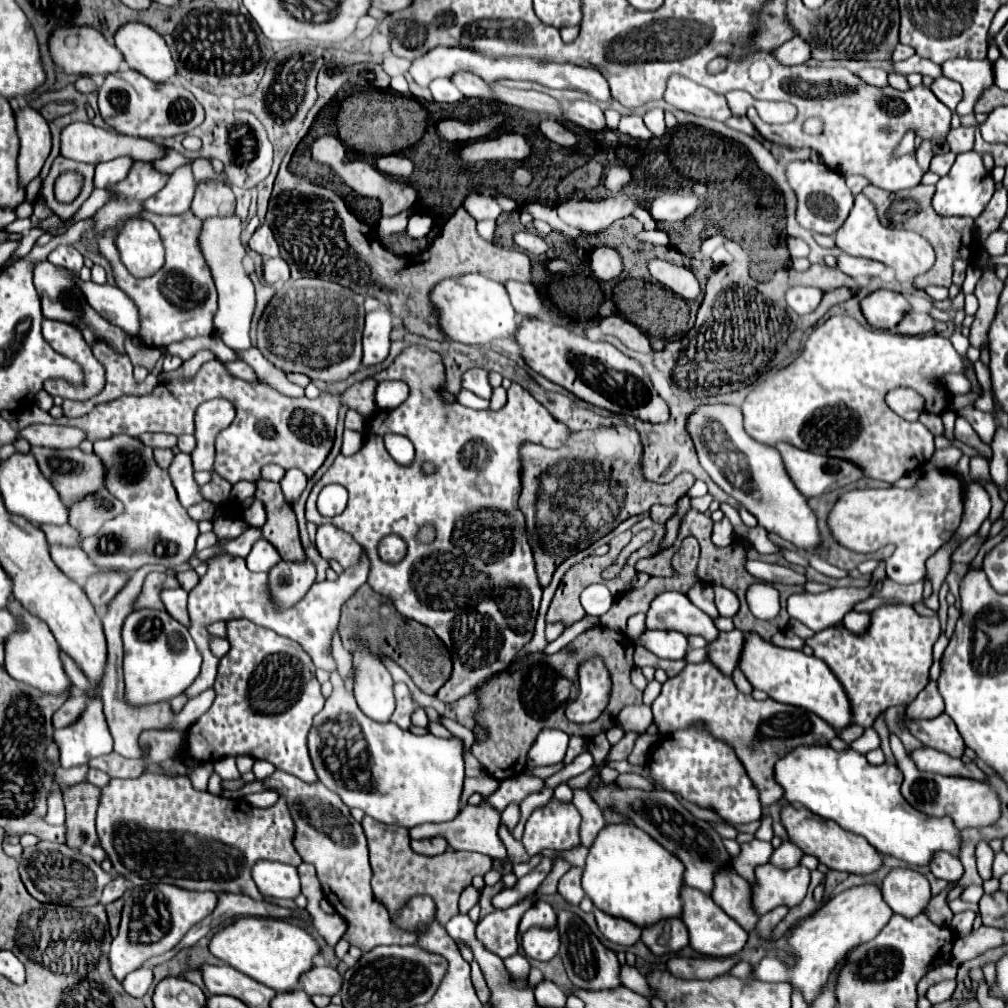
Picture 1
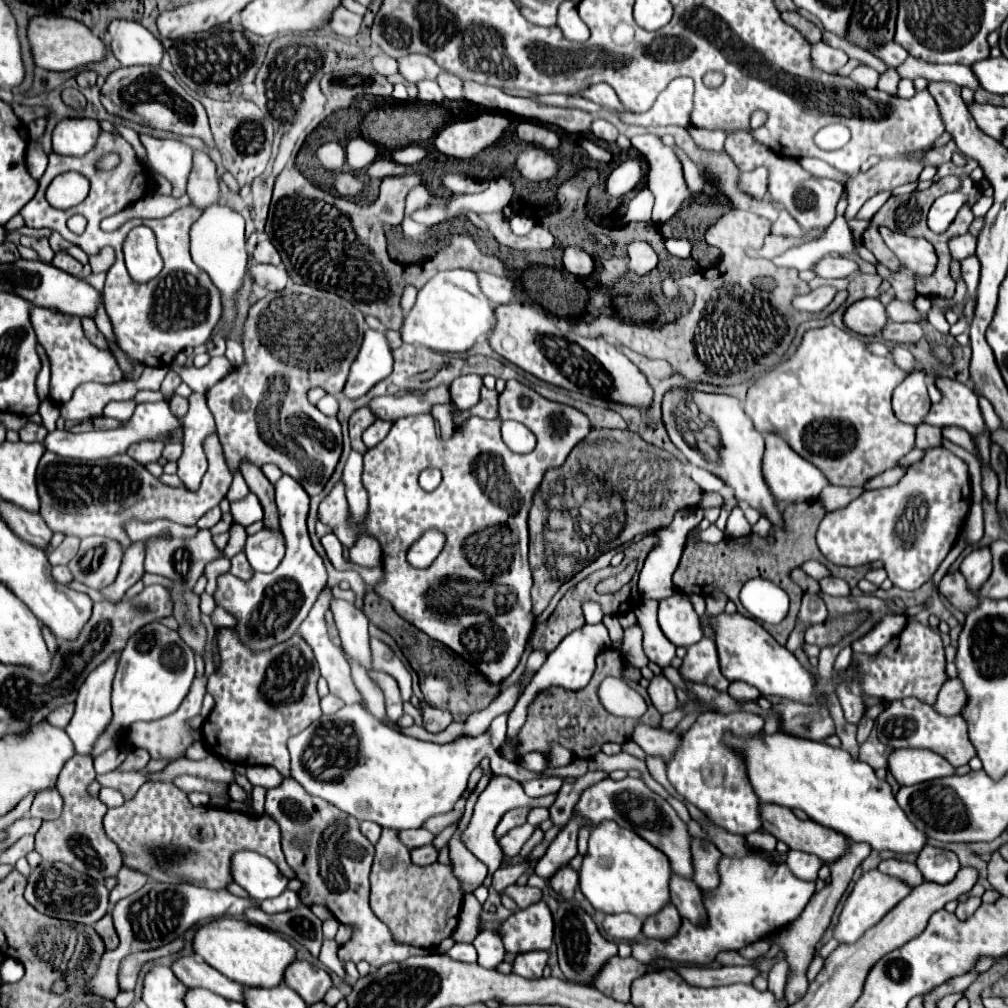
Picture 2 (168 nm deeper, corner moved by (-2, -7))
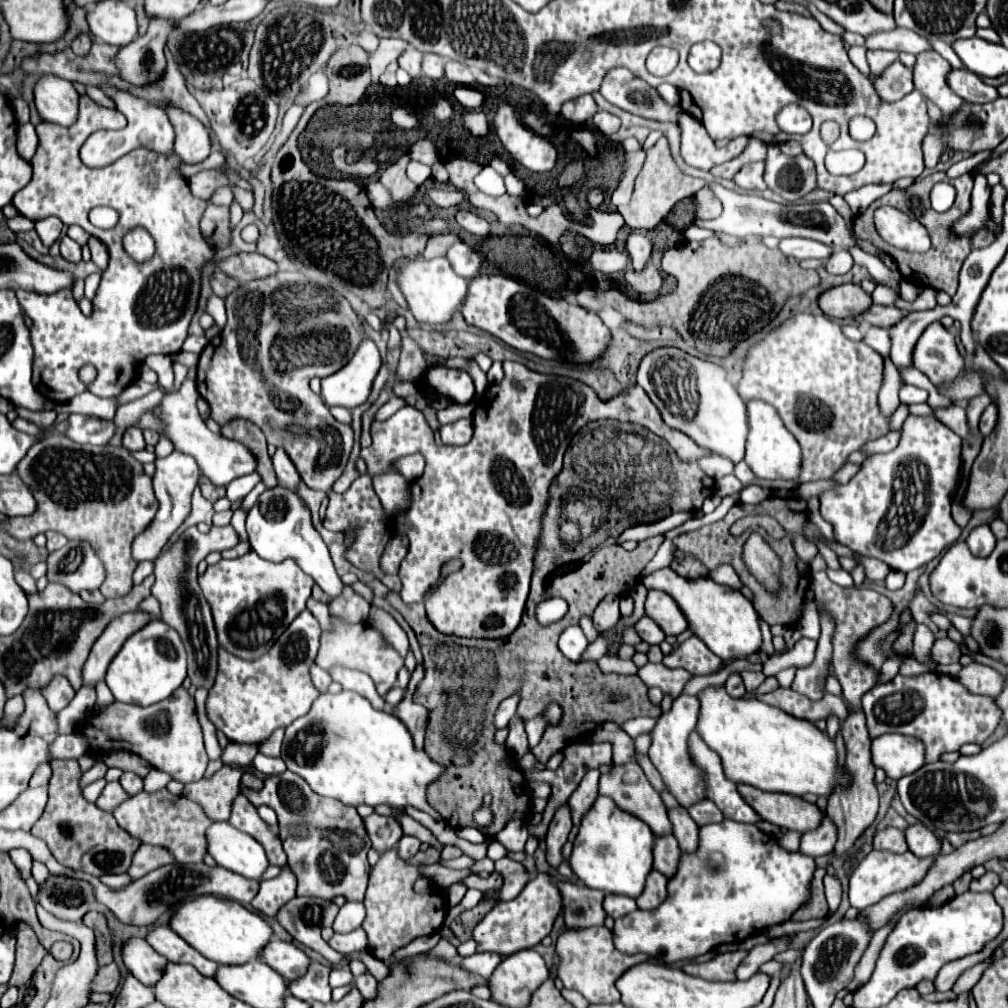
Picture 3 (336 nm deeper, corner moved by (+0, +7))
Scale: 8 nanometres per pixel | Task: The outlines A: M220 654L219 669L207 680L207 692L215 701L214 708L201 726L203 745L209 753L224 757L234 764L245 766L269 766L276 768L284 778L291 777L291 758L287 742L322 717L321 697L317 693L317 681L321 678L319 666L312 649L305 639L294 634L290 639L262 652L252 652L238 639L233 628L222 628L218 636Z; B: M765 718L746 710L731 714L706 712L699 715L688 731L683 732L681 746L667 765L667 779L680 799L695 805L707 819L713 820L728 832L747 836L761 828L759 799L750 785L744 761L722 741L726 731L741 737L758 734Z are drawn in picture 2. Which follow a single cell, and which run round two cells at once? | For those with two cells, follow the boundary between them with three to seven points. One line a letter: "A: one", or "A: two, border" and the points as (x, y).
A: one
B: one

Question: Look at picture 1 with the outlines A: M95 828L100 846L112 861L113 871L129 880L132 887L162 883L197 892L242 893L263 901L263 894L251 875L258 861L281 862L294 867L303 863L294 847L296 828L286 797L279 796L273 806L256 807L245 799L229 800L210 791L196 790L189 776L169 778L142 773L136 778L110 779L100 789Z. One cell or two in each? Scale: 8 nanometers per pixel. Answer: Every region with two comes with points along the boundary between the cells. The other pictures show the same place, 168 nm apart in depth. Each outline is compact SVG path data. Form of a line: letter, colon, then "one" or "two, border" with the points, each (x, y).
A: one

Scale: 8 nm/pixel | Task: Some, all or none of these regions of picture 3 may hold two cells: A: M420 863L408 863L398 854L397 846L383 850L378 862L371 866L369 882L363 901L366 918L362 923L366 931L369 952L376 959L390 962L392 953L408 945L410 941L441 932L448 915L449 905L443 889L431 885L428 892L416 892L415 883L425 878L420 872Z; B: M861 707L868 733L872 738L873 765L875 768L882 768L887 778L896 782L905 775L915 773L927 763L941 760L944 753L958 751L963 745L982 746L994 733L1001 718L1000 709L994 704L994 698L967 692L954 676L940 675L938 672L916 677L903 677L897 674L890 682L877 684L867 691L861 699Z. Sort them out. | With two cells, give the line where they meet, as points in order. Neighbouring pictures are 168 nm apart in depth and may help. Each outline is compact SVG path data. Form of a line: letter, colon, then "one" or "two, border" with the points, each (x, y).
A: one
B: two, border (872, 738), (883, 733), (901, 733), (916, 736), (924, 745), (925, 760), (927, 762)

